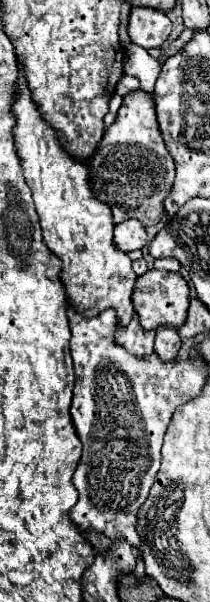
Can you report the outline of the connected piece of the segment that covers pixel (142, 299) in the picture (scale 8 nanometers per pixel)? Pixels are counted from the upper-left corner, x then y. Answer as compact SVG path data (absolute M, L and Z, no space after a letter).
M148 270L144 276L138 278L136 286L134 286L134 294L132 294L132 302L134 302L134 310L140 318L140 326L144 330L152 330L158 326L172 326L172 328L180 328L186 320L186 312L188 312L188 284L182 278L180 272L166 272L166 270Z

